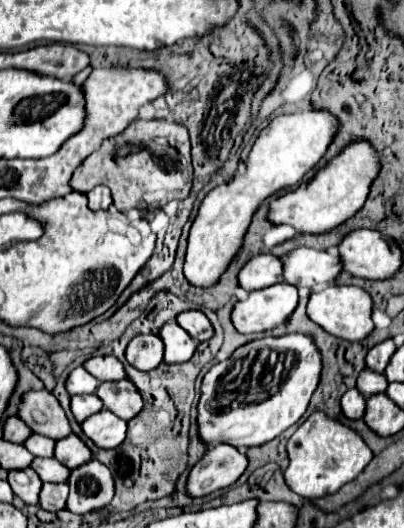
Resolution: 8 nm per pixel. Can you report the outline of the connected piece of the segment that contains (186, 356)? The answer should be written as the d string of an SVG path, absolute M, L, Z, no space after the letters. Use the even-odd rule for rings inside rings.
M174 320L166 322L158 330L158 336L164 342L164 362L166 364L190 360L190 356L194 354L194 348L198 346L198 340L186 336L186 332L182 332L182 328Z

